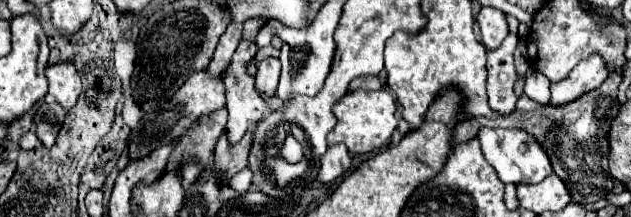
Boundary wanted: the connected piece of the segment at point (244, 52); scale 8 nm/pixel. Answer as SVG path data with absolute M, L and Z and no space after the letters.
M241 41L237 51L233 53L233 59L229 63L229 67L225 69L225 95L227 95L227 113L229 113L229 121L227 121L227 139L229 143L237 143L259 119L263 119L267 113L279 109L283 105L283 101L277 97L263 98L257 89L255 89L255 79L249 77L247 73L247 61L251 61L257 53L257 47L251 41Z

